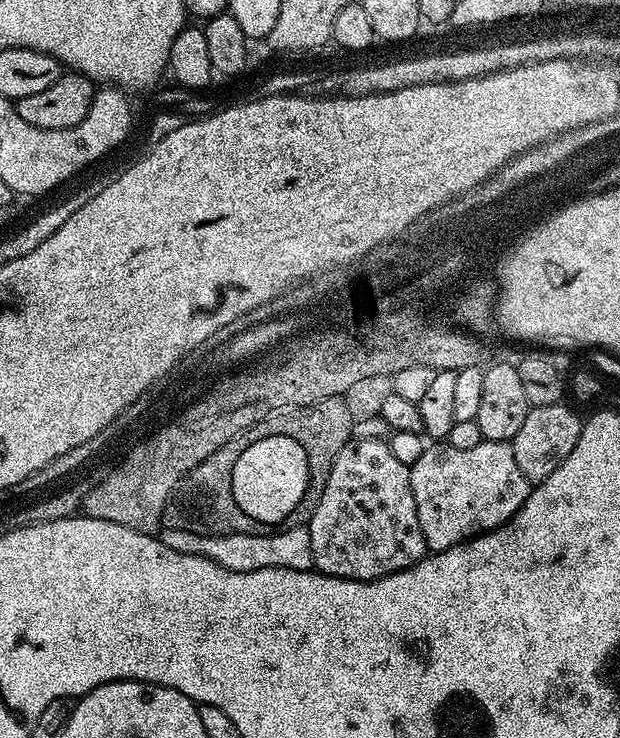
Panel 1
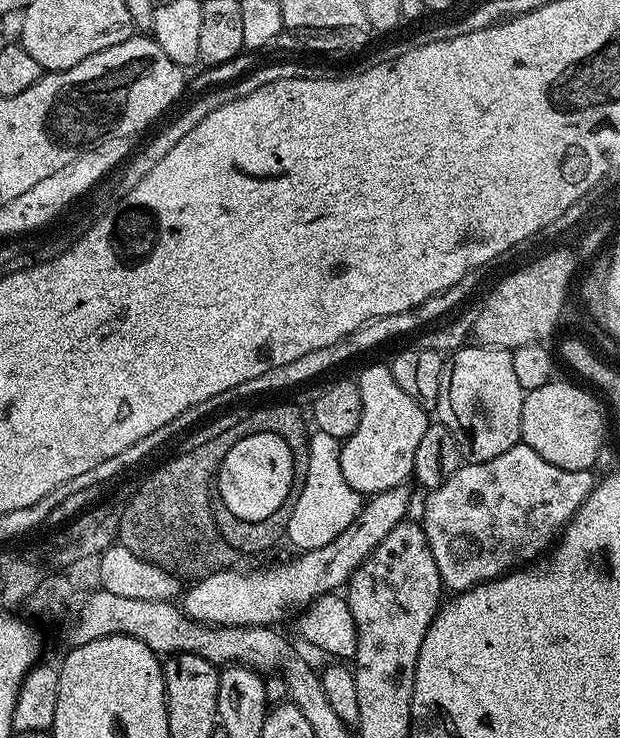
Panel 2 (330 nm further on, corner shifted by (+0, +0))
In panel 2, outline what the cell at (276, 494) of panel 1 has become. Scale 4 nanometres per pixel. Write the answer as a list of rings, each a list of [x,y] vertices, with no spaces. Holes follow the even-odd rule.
[[[267,431],[250,434],[235,443],[219,470],[223,473],[221,484],[225,501],[233,513],[239,512],[240,516],[245,517],[260,517],[274,513],[286,501],[294,462],[287,442],[278,434]]]

